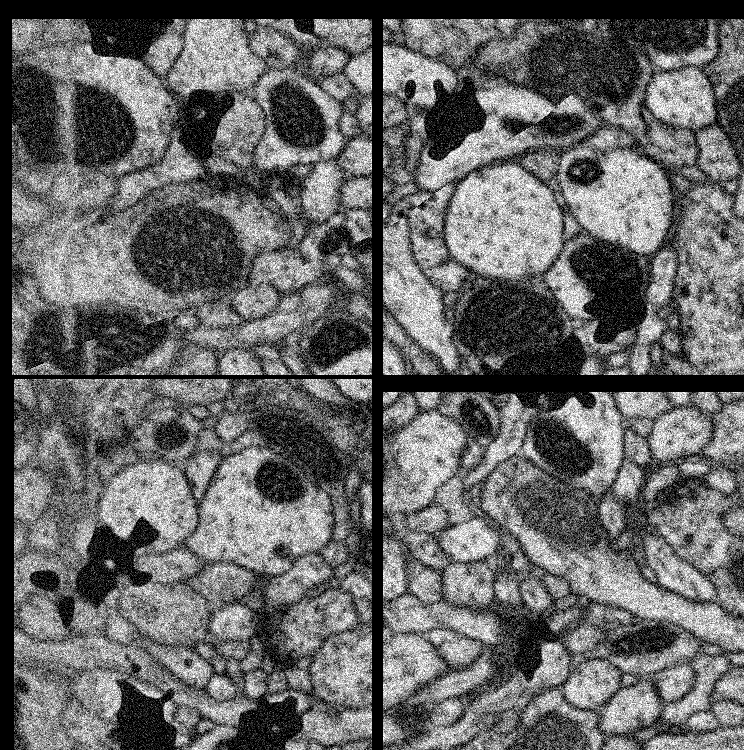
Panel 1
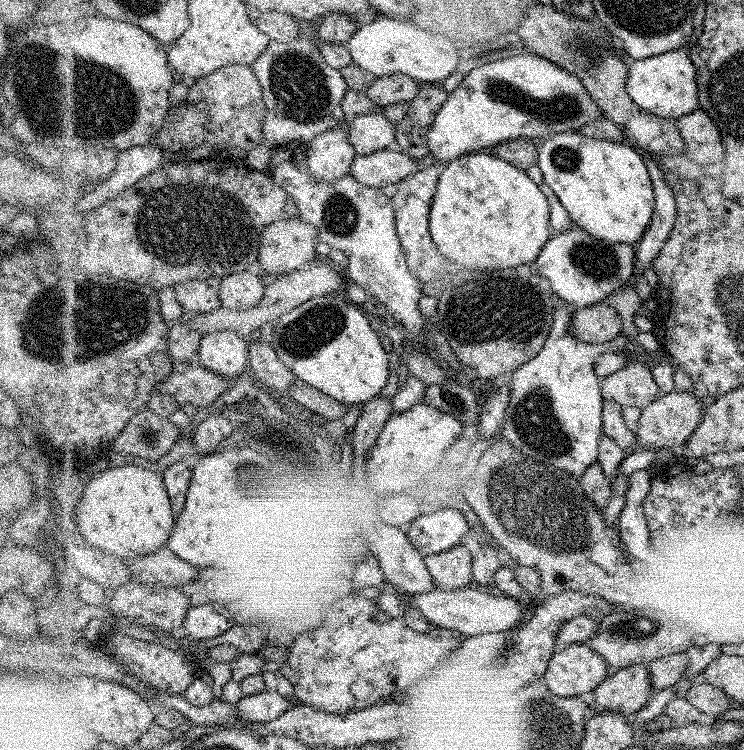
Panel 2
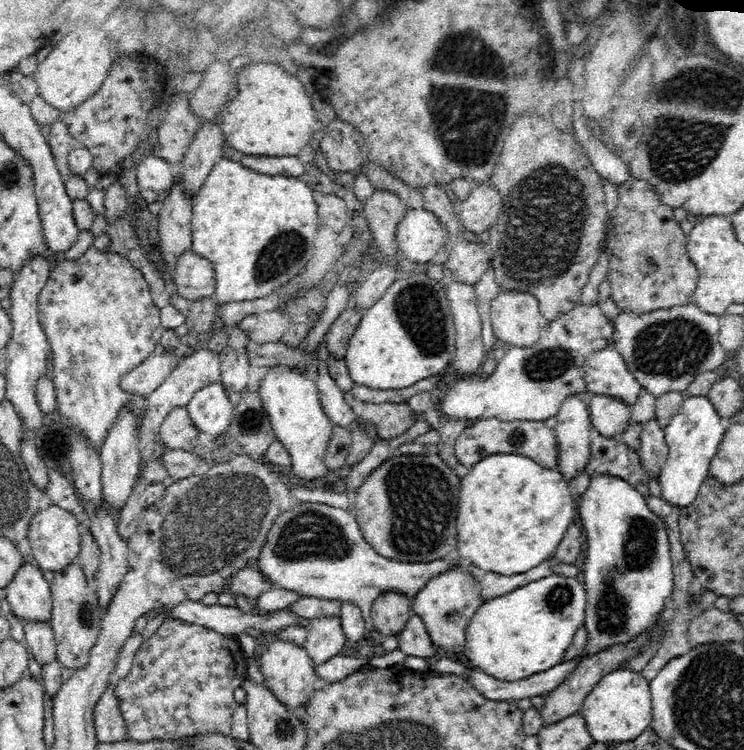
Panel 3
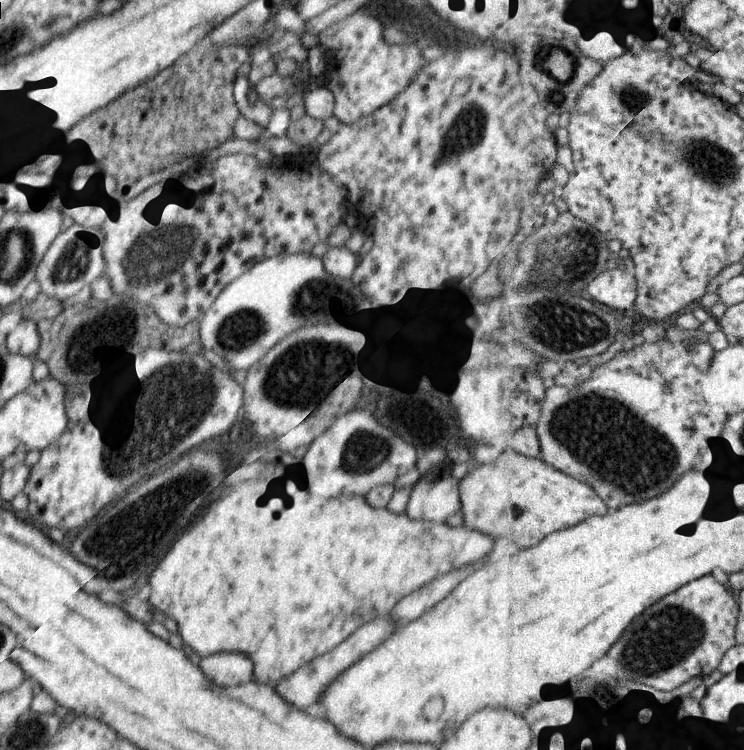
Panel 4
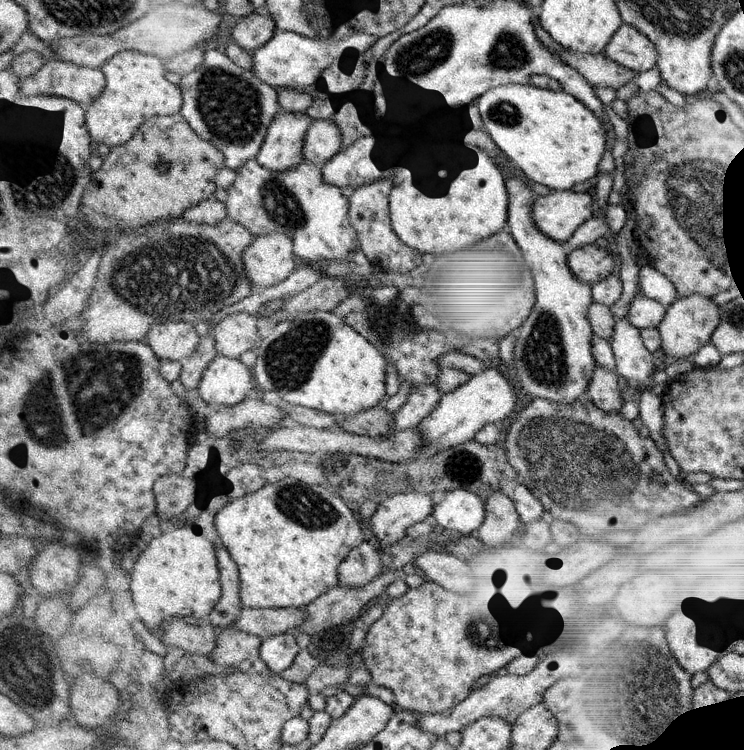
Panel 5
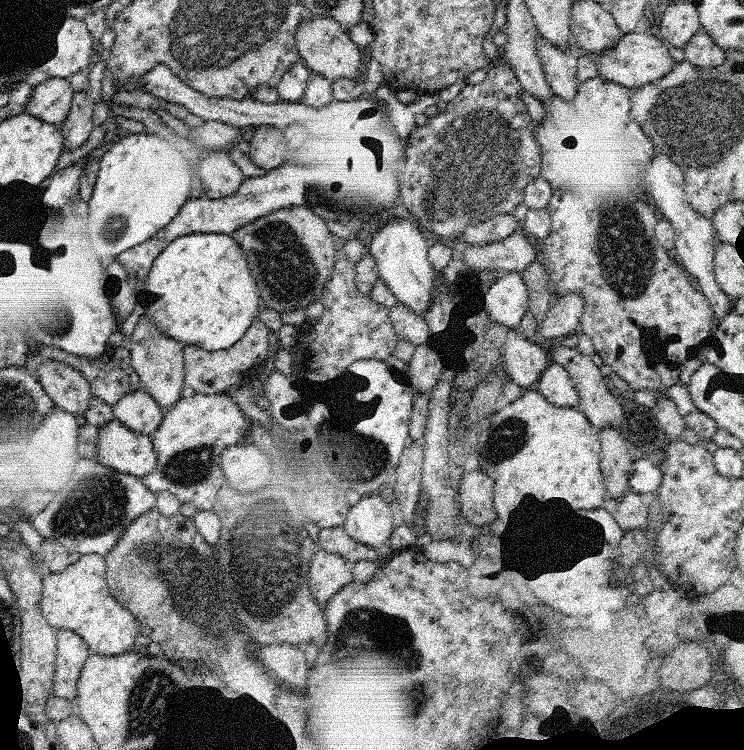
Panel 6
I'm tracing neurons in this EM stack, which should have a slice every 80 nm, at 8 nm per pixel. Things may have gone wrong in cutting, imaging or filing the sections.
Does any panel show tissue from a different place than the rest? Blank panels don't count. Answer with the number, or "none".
4

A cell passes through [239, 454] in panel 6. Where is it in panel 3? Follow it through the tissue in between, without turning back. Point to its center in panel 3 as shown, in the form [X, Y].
[514, 318]

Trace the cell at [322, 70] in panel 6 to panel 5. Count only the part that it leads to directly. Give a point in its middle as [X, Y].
[690, 323]

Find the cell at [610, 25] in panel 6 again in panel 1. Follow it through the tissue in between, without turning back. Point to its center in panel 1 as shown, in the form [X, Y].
[637, 707]

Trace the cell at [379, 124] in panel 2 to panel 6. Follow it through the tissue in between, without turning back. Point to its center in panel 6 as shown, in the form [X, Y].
[140, 410]

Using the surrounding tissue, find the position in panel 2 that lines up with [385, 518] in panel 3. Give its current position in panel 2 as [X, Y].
[512, 343]

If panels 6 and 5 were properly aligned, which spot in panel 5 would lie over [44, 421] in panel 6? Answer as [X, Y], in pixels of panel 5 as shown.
[314, 48]

